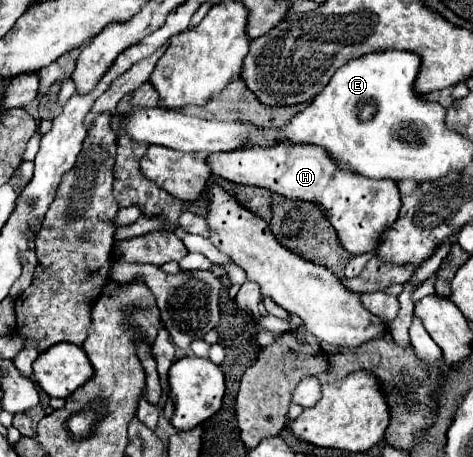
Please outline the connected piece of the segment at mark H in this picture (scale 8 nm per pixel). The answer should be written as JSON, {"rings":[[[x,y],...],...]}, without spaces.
{"rings":[[[274,143],[272,147],[244,147],[236,151],[210,153],[206,159],[210,171],[222,179],[270,189],[286,199],[312,201],[322,207],[338,233],[340,245],[352,253],[374,253],[382,245],[384,233],[394,225],[400,211],[396,183],[366,179],[354,171],[344,171],[330,159],[328,151],[306,143]]]}

